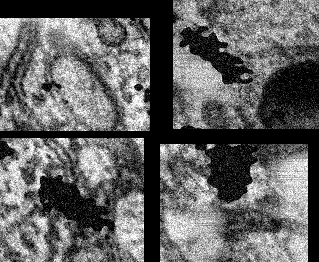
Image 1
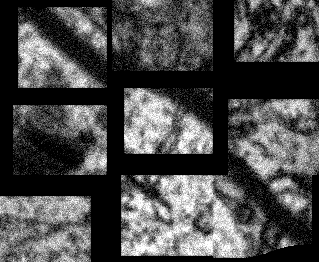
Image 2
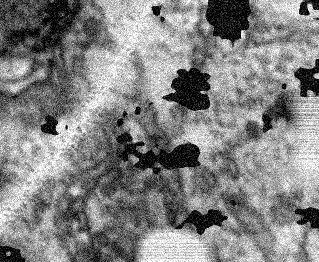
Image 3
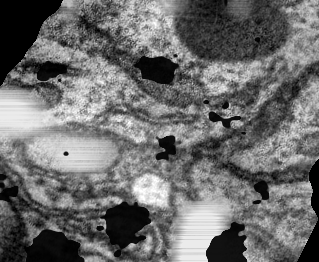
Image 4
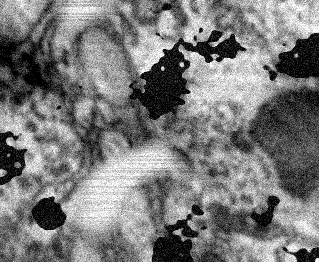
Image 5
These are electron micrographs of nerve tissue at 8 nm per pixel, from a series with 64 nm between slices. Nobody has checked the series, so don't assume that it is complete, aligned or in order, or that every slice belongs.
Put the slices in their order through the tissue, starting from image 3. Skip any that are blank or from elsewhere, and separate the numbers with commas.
3, 2, 5, 1, 4

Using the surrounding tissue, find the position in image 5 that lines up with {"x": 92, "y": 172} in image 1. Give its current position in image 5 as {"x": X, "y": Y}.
{"x": 103, "y": 156}

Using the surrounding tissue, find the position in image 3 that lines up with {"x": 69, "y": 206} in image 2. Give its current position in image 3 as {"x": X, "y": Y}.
{"x": 258, "y": 58}

